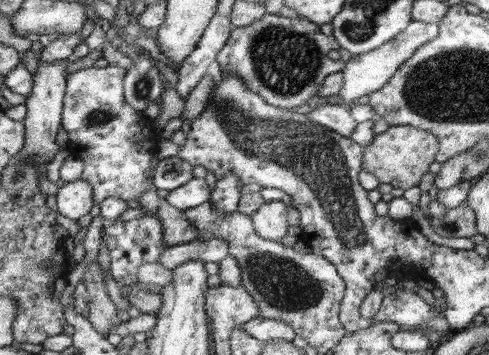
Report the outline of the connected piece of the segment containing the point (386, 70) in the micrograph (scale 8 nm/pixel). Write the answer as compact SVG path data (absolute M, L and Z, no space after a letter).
M413 21L393 41L384 43L373 51L352 57L341 71L343 75L343 88L337 96L343 100L342 106L351 107L353 101L357 101L363 95L373 94L381 90L394 77L395 73L410 59L423 45L434 41L440 34L438 23L423 23Z

